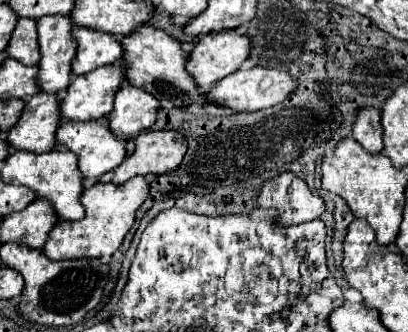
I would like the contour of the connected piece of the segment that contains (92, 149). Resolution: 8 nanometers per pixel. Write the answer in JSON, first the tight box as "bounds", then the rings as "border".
{"bounds":[56,118,126,180],"border":[[[106,118],[94,122],[62,122],[60,128],[56,130],[56,148],[70,150],[78,156],[78,170],[86,180],[94,180],[104,172],[114,170],[116,166],[122,164],[122,158],[126,158],[126,150],[116,140],[116,136],[108,130]]]}

